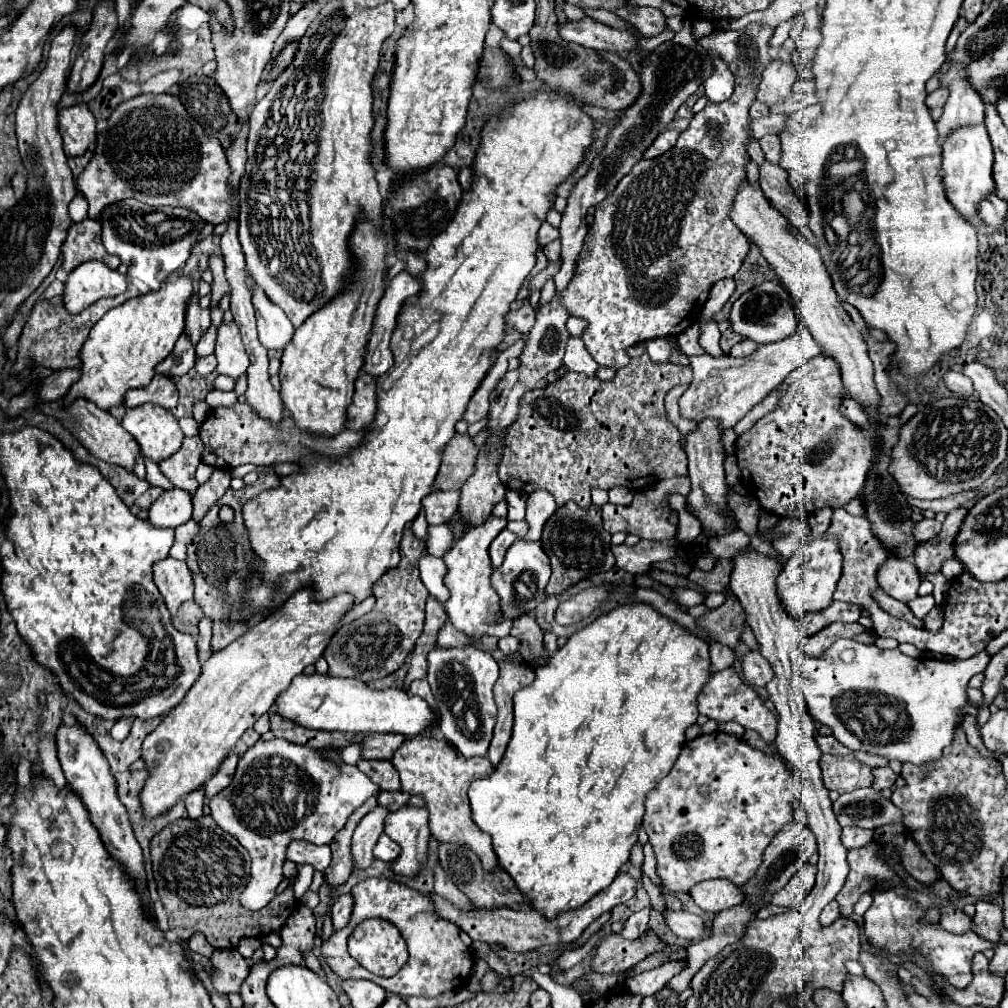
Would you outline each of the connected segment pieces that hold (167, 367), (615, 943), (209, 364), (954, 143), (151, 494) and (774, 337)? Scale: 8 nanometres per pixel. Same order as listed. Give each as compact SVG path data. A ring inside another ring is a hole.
M186 333L180 335L180 339L176 341L172 353L166 357L166 361L162 361L162 365L158 365L158 373L166 373L168 377L176 379L182 377L184 373L188 373L194 367L194 345L190 345L190 337Z
M648 931L638 939L624 939L622 935L610 933L602 937L596 957L594 957L594 971L596 973L622 973L634 965L638 965L648 955L662 951L668 943L662 941L656 933Z
M208 355L208 357L198 357L196 359L196 371L200 375L208 375L216 369L216 357L214 355Z
M966 125L958 127L948 133L942 141L942 173L944 173L944 187L950 203L972 223L976 225L978 213L976 203L982 197L994 193L994 179L992 179L992 143L984 125Z
M150 487L144 495L140 495L140 497L136 499L136 503L134 503L134 505L136 505L136 507L140 507L140 509L146 509L146 511L148 511L148 509L150 509L150 505L152 505L160 495L162 495L160 487Z
M764 281L762 285L740 295L732 303L732 309L730 309L732 331L746 339L756 341L758 345L786 339L788 335L792 335L796 331L796 327L798 327L796 323L798 323L798 319L790 305L790 293L780 283L774 283L774 281Z

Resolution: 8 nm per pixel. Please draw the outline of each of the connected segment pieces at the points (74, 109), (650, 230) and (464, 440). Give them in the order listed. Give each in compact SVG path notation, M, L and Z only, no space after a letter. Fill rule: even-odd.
M78 103L58 113L58 131L64 139L64 153L78 157L96 141L96 119L86 103Z
M750 23L740 31L718 31L700 39L698 43L718 53L734 73L736 85L732 97L722 103L708 103L694 115L688 129L680 133L678 143L668 153L638 161L612 195L596 205L594 225L586 235L576 273L562 293L562 303L570 309L570 315L588 321L582 341L596 363L618 369L630 361L626 355L630 345L680 335L700 319L712 285L720 279L734 277L742 267L750 251L750 239L732 223L728 213L738 183L746 177L746 163L750 161L746 153L746 143L750 141L748 109L756 99L760 71L772 61L768 55L768 39L772 33L774 29L768 25Z
M460 433L454 435L450 445L446 445L444 449L442 465L434 481L434 487L440 491L450 491L450 489L460 491L460 487L474 471L476 455L478 455L478 449L468 435L460 435Z

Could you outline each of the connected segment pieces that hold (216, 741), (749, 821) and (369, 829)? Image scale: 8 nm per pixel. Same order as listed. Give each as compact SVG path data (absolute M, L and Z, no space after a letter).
M300 589L276 613L250 627L222 651L216 651L202 665L202 675L182 703L146 737L142 755L150 777L140 801L148 817L166 813L190 791L202 787L218 771L242 733L268 713L276 697L304 667L322 657L336 623L348 613L352 601L344 593L328 601L314 601L308 591Z
M716 731L716 733L710 733L710 735L700 735L692 741L686 741L684 747L682 747L682 753L678 755L672 771L646 795L646 815L644 815L644 829L650 837L650 843L654 847L654 853L656 853L656 859L658 859L658 875L664 883L664 887L668 891L674 891L674 893L688 893L696 883L700 881L706 881L706 879L728 879L732 881L734 885L746 885L758 871L760 863L762 863L762 855L764 855L764 849L768 847L768 843L772 841L772 837L778 833L778 829L782 829L782 825L790 823L794 817L794 775L774 757L746 745L742 739L734 737L734 735L728 735L728 733L722 733L722 731Z
M378 805L358 823L352 837L352 871L368 869L374 863L372 849L384 831L386 815L388 811Z

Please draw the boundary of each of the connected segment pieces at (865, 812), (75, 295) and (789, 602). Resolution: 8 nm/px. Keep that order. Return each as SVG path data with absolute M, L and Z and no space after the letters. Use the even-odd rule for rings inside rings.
M866 787L854 789L846 795L840 795L834 803L834 813L842 827L858 825L864 829L876 829L890 821L900 823L902 811L890 801L880 795L880 791Z
M86 261L74 269L64 281L62 301L70 313L82 313L88 305L102 297L116 297L126 291L126 277L102 265L102 261Z
M818 537L816 541L802 547L782 569L776 579L776 593L782 609L796 621L806 619L810 613L820 613L832 603L832 593L842 573L842 555L834 539Z

